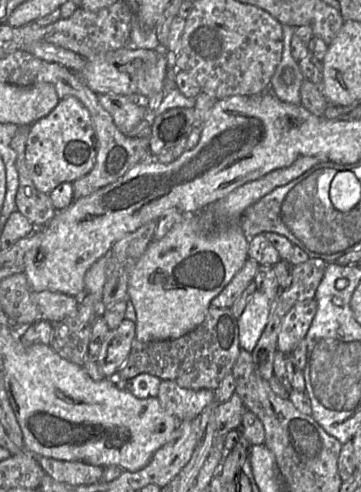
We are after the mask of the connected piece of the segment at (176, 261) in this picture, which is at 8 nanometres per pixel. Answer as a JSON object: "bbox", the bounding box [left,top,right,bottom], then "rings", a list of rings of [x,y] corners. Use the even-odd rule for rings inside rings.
{"bbox":[126,156,322,342],"rings":[[[301,156],[289,167],[276,169],[247,182],[217,202],[191,215],[184,215],[163,238],[152,240],[133,266],[128,280],[126,300],[132,303],[136,312],[135,339],[140,342],[173,340],[197,328],[204,321],[211,300],[242,269],[248,258],[249,240],[239,225],[242,213],[275,188],[289,183],[320,163],[322,161],[315,156]]]}

